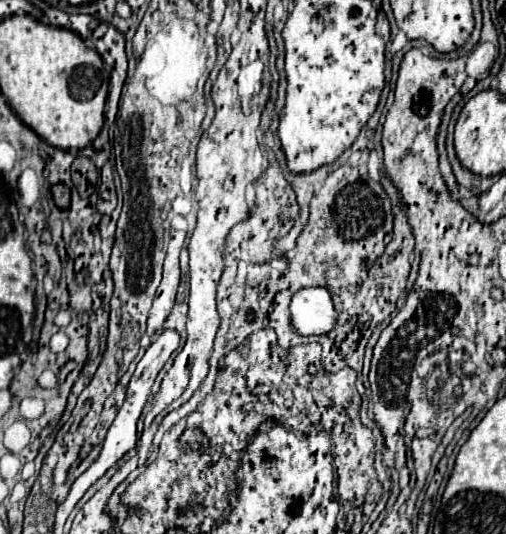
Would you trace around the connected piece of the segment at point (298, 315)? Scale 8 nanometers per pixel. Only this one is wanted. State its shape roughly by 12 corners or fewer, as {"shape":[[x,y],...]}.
{"shape":[[300,289],[290,313],[298,335],[326,335],[336,325],[332,295]]}

